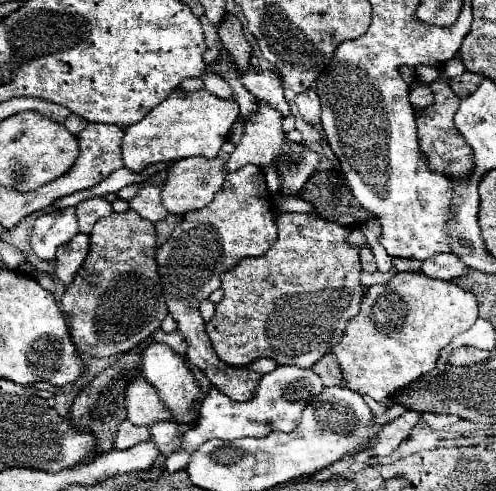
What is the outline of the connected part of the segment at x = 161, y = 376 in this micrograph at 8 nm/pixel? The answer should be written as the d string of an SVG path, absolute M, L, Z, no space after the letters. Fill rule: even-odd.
M149 342L141 354L141 370L143 370L143 376L159 390L161 398L171 408L171 412L179 424L195 422L195 416L191 414L191 406L195 400L201 400L203 390L197 384L197 380L193 378L191 370L185 366L185 360L177 352L173 352L171 346L159 344L159 342Z

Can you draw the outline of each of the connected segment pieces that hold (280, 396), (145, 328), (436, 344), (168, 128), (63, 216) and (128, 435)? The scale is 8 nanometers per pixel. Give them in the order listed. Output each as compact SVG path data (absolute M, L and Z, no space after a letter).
M277 366L273 372L265 374L259 380L257 390L253 392L253 398L245 402L235 402L223 392L219 392L217 388L211 388L205 400L201 402L199 420L195 422L193 428L189 428L183 434L183 446L167 458L165 468L171 470L171 474L183 470L187 466L189 454L195 452L199 444L213 438L237 440L237 438L263 438L271 434L273 430L291 432L299 424L301 412L305 410L305 406L321 392L323 392L321 378L313 370L303 370L299 366Z
M127 210L123 214L113 212L93 226L89 254L83 266L79 268L73 284L61 298L61 308L65 310L71 326L71 338L81 352L99 358L111 356L135 348L139 342L147 340L155 330L159 330L163 318L167 316L167 306L155 264L155 240L157 240L155 226L139 218L133 210Z
M397 272L387 284L369 286L363 292L361 310L347 322L341 342L333 348L339 360L345 386L361 396L369 396L375 402L383 402L411 380L429 374L435 368L439 352L459 332L469 330L477 320L477 300L471 292L459 288L453 282L433 280L423 272Z
M173 90L171 96L153 108L139 124L125 128L121 144L125 168L131 172L143 172L157 162L179 162L189 156L203 156L213 160L229 138L229 130L237 118L239 104L235 100L219 100L207 90L193 94Z
M75 208L43 214L35 220L33 226L33 234L31 234L33 252L43 260L55 260L57 248L61 244L67 244L77 232L79 228L77 228Z
M123 420L117 430L115 438L115 448L117 450L127 450L131 446L137 446L141 442L147 442L151 438L151 432L147 426L135 426L129 420Z

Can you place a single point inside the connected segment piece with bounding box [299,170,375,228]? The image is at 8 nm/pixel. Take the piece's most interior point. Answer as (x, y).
(327, 191)

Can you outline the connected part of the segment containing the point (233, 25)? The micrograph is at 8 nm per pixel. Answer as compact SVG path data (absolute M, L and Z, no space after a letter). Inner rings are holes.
M225 14L225 18L217 26L217 32L219 32L219 38L221 38L225 50L231 54L231 60L237 64L237 68L247 70L249 58L251 58L251 46L245 40L239 18L233 14Z

